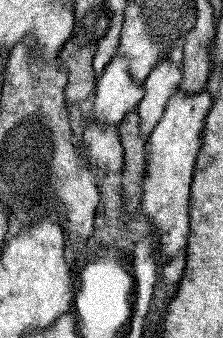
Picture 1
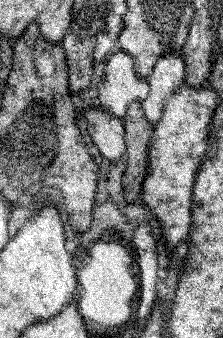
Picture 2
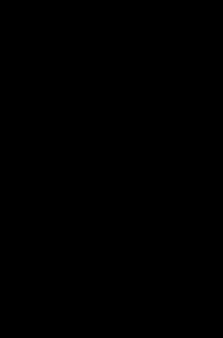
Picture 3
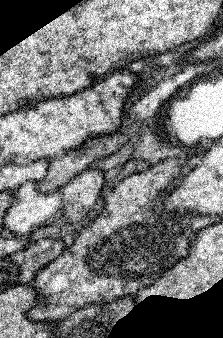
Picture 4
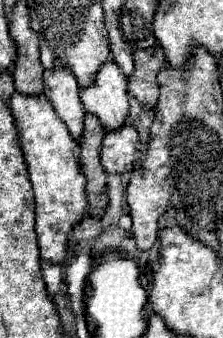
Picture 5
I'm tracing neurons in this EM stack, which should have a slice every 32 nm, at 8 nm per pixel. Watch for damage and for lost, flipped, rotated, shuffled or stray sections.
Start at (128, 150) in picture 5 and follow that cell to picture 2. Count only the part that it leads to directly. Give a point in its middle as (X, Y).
(108, 132)

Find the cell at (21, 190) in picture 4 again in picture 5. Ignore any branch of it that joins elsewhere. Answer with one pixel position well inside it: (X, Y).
(107, 99)

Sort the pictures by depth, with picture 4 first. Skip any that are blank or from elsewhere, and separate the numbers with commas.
4, 2, 1, 5

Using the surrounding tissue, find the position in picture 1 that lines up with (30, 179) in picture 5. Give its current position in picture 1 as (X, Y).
(190, 180)

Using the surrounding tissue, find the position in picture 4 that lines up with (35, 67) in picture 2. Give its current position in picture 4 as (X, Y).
(70, 289)

